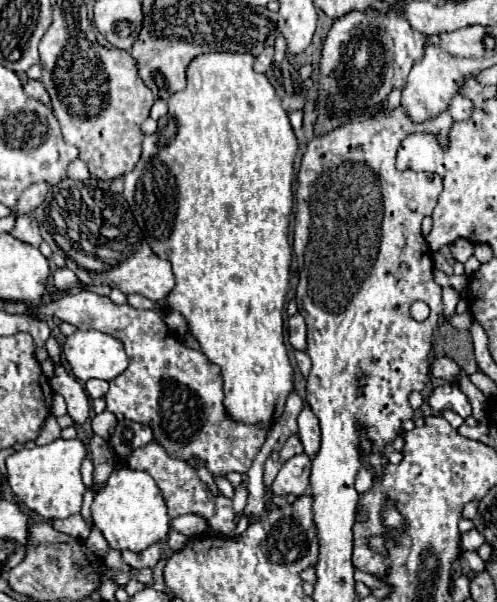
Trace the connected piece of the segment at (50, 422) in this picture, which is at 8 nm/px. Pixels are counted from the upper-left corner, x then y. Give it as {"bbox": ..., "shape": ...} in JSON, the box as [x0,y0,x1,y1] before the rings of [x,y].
{"bbox":[36,414,62,444],"shape":[[[50,414],[50,416],[46,418],[46,424],[44,424],[40,436],[36,438],[36,444],[48,444],[48,442],[52,442],[52,440],[58,440],[58,438],[60,438],[60,432],[62,432],[62,428],[58,426],[54,414]]]}

